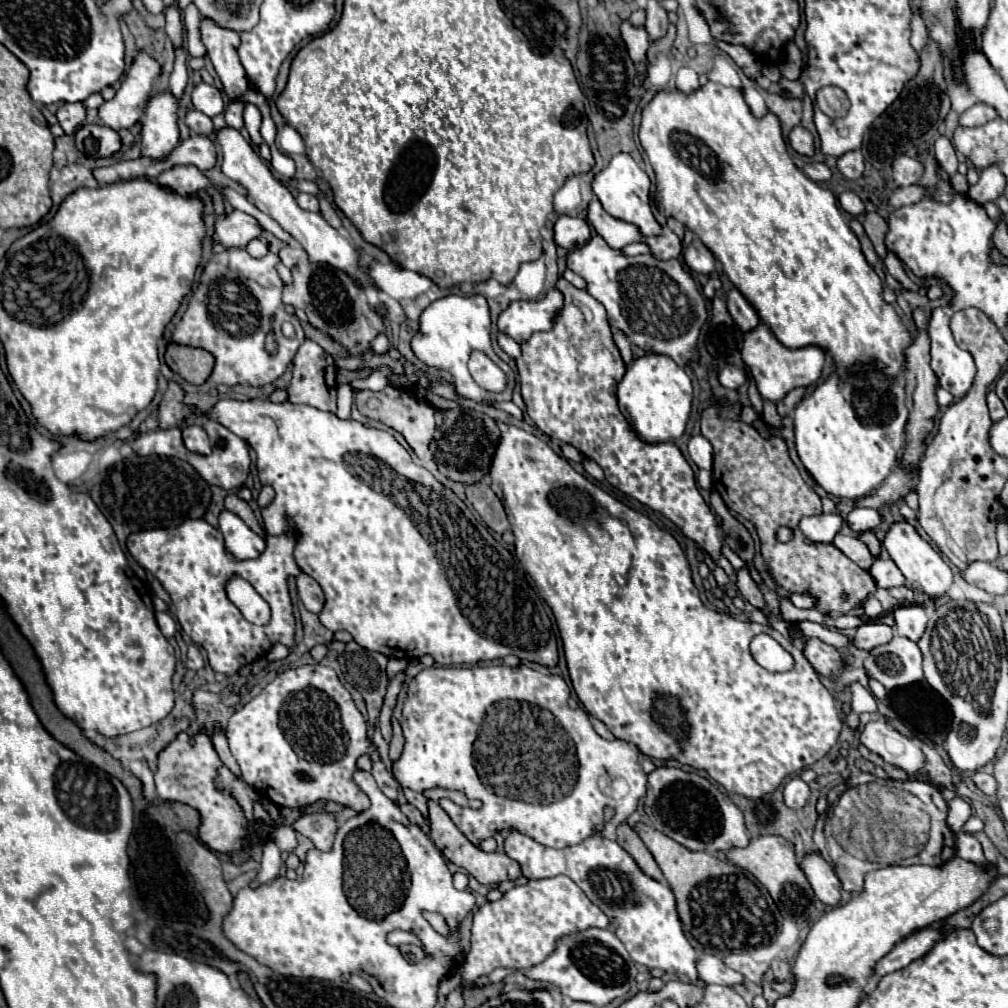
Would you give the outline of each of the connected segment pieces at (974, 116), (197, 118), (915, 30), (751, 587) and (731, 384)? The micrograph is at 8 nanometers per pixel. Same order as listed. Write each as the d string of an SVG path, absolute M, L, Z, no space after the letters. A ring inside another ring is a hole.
M974 104L972 108L968 108L966 112L960 114L960 126L966 126L966 128L976 128L976 126L982 126L986 124L988 120L994 120L998 114L992 106L986 106L986 104Z
M195 109L187 112L185 123L190 131L197 134L211 136L214 130L211 118Z
M914 4L914 20L912 20L912 38L910 38L910 42L912 42L916 52L922 52L928 46L928 40L930 38L928 38L926 24L920 16L920 8L918 8L918 4Z
M746 568L738 570L738 580L740 580L740 594L758 610L764 610L766 608L766 600L764 600L764 594L758 590L758 584L750 580Z
M726 366L726 368L720 370L718 380L720 380L720 384L726 386L726 388L740 388L740 386L746 382L746 374L744 374L742 368Z

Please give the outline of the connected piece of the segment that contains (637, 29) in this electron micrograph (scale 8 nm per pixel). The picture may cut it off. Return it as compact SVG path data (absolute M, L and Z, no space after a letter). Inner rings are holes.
M624 20L620 30L622 30L622 40L626 42L628 54L636 64L636 70L644 72L644 68L646 68L646 50L648 50L648 42L650 42L650 38L646 34L646 28L644 26L634 26L630 20Z

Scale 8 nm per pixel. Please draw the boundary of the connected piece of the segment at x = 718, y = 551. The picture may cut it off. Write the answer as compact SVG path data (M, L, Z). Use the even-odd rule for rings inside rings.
M558 278L556 288L562 292L564 304L554 318L552 330L538 332L530 340L520 344L522 356L516 358L516 368L518 368L522 398L526 404L526 414L534 420L534 424L544 434L574 446L586 458L594 460L604 470L606 480L614 488L636 498L642 504L650 506L652 510L662 512L668 520L672 520L676 524L676 528L684 536L688 536L700 548L704 548L716 566L724 568L724 572L728 575L734 574L732 564L722 554L722 536L720 536L722 526L718 522L718 516L710 510L710 506L700 496L696 480L694 480L694 472L692 472L690 464L686 462L686 458L682 456L680 448L672 442L658 442L658 444L642 442L638 438L638 434L634 434L632 426L626 422L624 414L618 408L616 386L626 372L626 364L620 356L620 350L616 348L616 344L612 340L612 332L610 332L610 324L606 320L604 306L598 300L594 300L586 290L574 288L564 278Z

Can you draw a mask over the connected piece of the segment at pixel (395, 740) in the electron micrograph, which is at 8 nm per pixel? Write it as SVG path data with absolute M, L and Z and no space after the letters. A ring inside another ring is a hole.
M392 718L392 742L390 742L390 758L392 760L398 760L400 754L402 754L402 746L404 746L404 736L402 736L402 730L400 730L400 724L396 718Z

